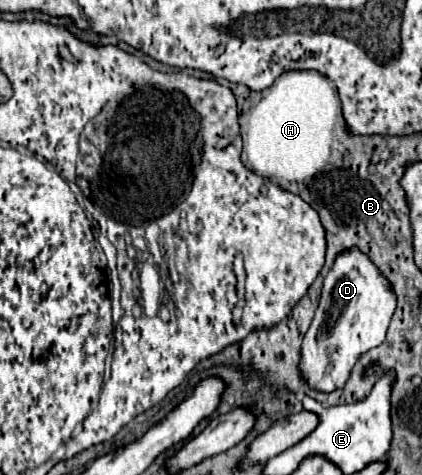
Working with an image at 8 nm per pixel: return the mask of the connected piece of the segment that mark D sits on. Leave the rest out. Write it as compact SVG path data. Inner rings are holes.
M357 248L341 252L323 282L319 308L303 336L299 370L305 384L319 392L343 388L355 362L385 340L393 312L395 296L377 266L363 252L357 252Z

